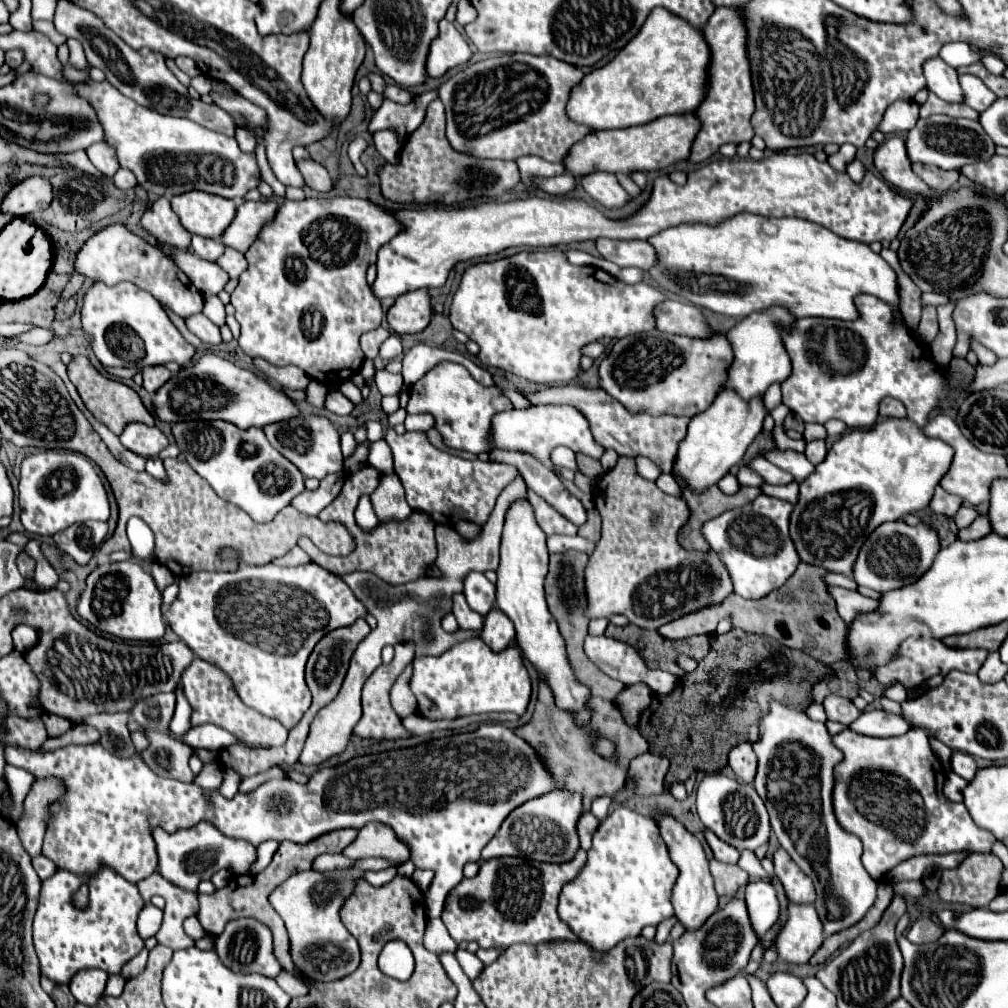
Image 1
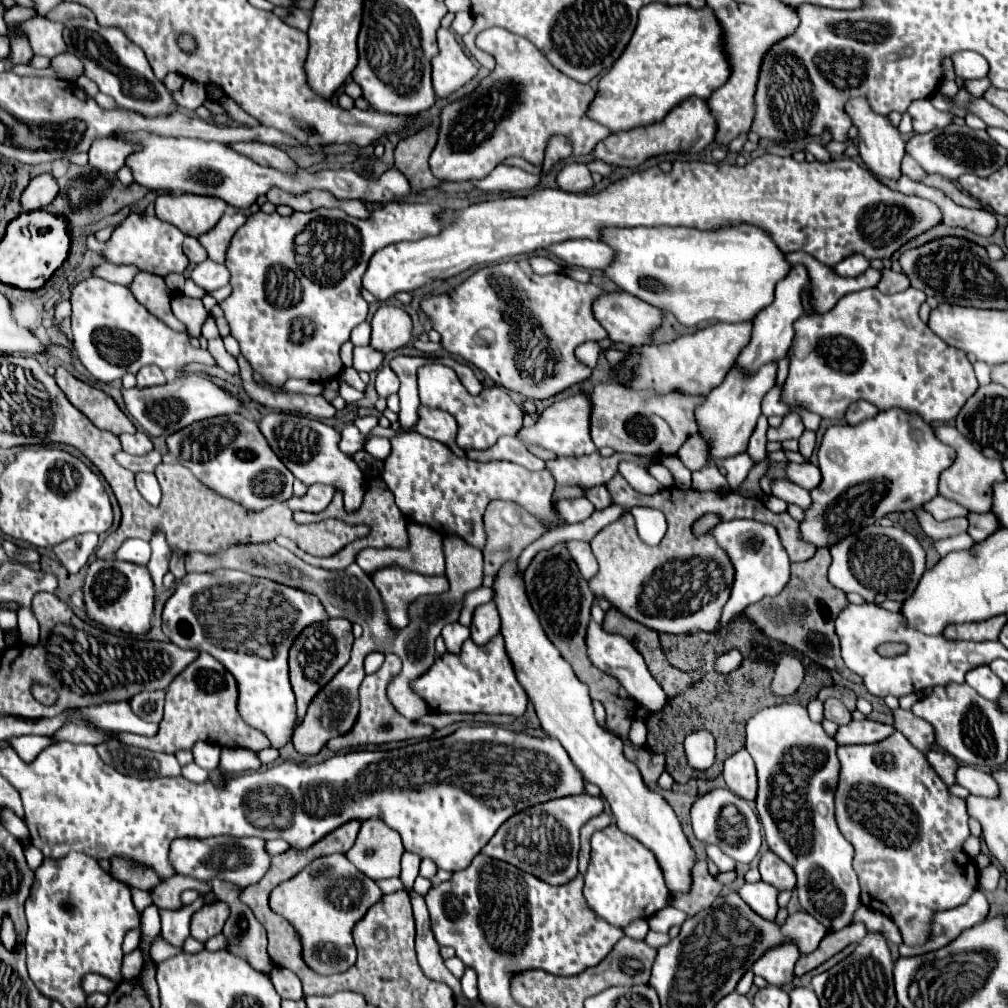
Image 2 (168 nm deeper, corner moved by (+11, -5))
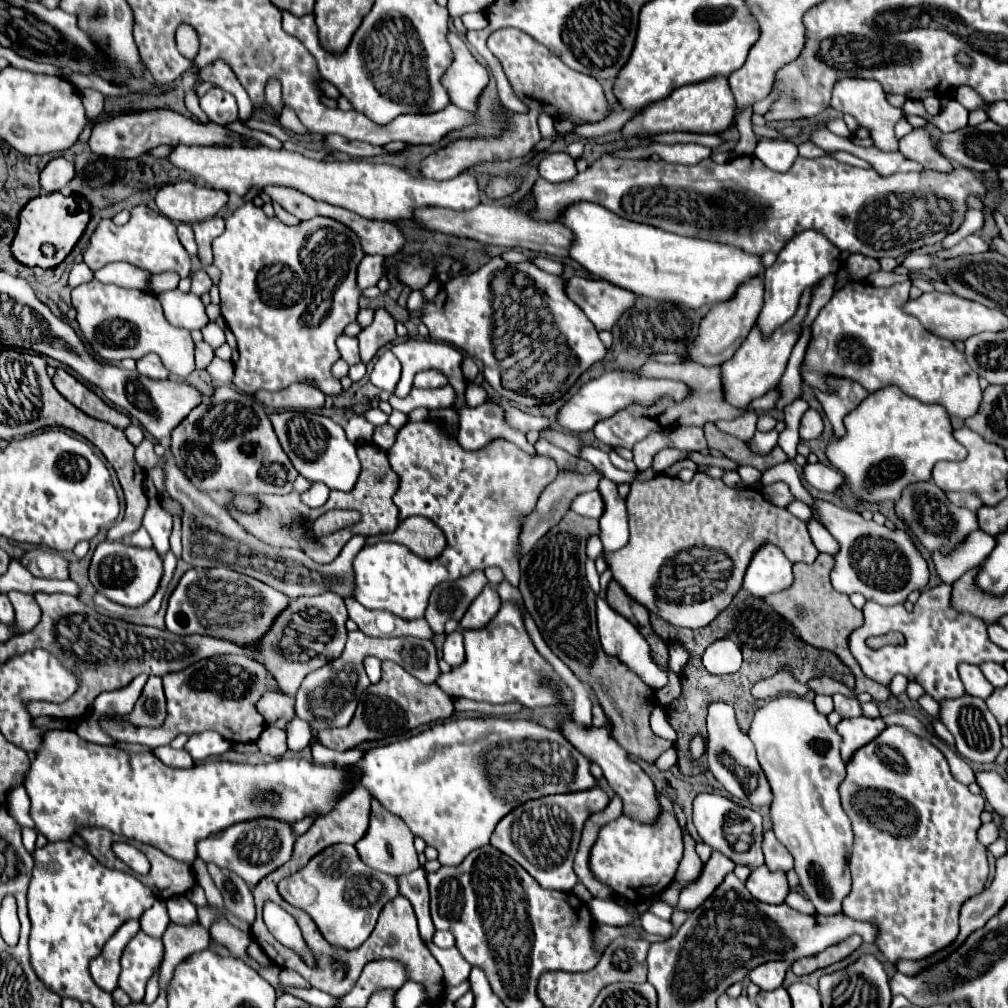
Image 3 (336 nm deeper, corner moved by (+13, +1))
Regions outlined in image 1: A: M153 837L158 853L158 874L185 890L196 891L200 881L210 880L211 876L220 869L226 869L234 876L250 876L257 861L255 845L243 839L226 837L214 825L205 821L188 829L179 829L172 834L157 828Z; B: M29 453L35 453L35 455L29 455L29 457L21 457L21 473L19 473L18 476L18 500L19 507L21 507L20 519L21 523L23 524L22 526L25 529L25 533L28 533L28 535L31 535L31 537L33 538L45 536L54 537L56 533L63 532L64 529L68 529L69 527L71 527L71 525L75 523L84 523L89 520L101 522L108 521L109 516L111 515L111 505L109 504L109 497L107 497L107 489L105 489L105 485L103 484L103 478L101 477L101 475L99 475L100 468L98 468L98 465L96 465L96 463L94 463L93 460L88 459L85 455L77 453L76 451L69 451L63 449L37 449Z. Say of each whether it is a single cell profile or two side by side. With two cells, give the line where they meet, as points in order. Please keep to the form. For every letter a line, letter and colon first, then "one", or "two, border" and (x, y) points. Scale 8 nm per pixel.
A: one
B: one

